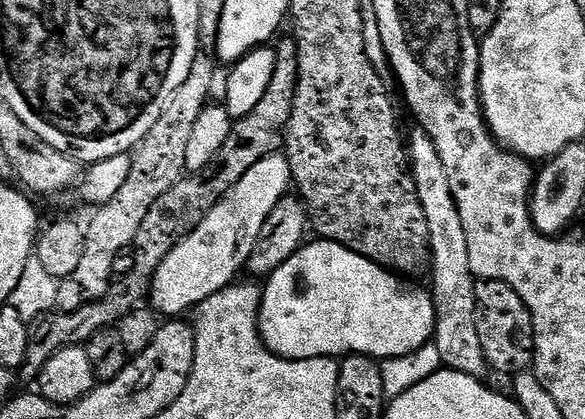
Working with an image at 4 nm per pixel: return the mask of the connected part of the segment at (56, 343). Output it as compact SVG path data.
M292 40L282 43L281 46L277 45L275 51L276 67L274 68L274 76L270 76L270 84L266 88L266 96L262 96L262 100L258 100L258 105L251 112L246 112L246 116L235 119L232 135L228 137L226 144L222 144L222 152L218 152L218 156L206 169L189 173L181 178L178 184L174 184L174 188L170 188L170 192L158 196L158 200L154 200L154 208L150 208L150 212L146 212L146 220L142 220L142 228L138 232L134 243L136 263L133 264L132 271L125 276L124 282L117 281L109 288L106 296L102 296L96 302L86 304L74 312L69 314L53 312L31 323L28 331L26 360L18 371L19 377L23 381L25 378L26 381L35 383L39 379L42 368L46 368L50 356L54 356L59 350L67 346L84 346L99 330L115 327L131 310L137 309L143 303L140 301L143 298L145 301L149 297L152 288L152 277L156 275L162 262L170 256L173 248L187 234L194 232L194 228L198 228L198 224L202 224L202 220L206 220L208 213L222 201L226 196L226 192L230 192L230 188L234 184L238 184L238 180L242 180L242 176L246 176L246 172L250 172L250 168L254 168L254 164L258 164L258 160L262 160L271 154L281 153L285 149L288 125L292 122L292 101L296 95L298 52L296 51L295 41Z

